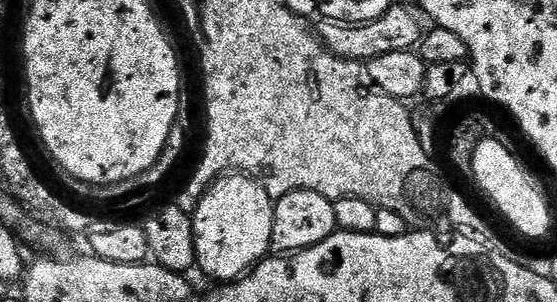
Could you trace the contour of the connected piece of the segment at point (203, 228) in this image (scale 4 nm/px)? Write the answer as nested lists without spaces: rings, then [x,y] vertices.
[[[222,175],[192,213],[197,267],[218,284],[232,283],[253,270],[273,245],[273,205],[267,189],[249,175]]]

